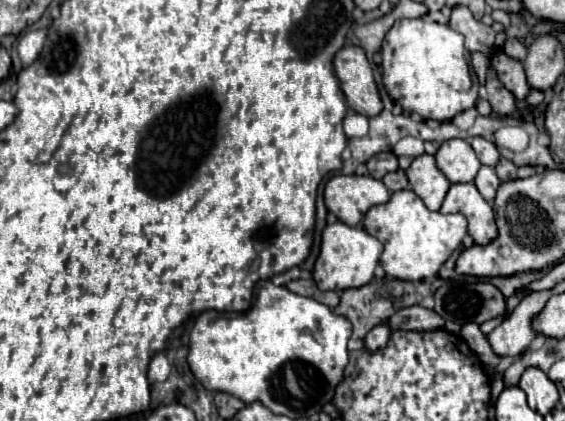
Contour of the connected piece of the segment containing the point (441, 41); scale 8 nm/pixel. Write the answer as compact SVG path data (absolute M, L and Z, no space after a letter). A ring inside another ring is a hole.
M425 18L395 22L383 42L381 54L383 86L405 112L443 122L453 120L463 110L475 108L481 84L471 72L469 52L463 46L461 34L449 26Z

